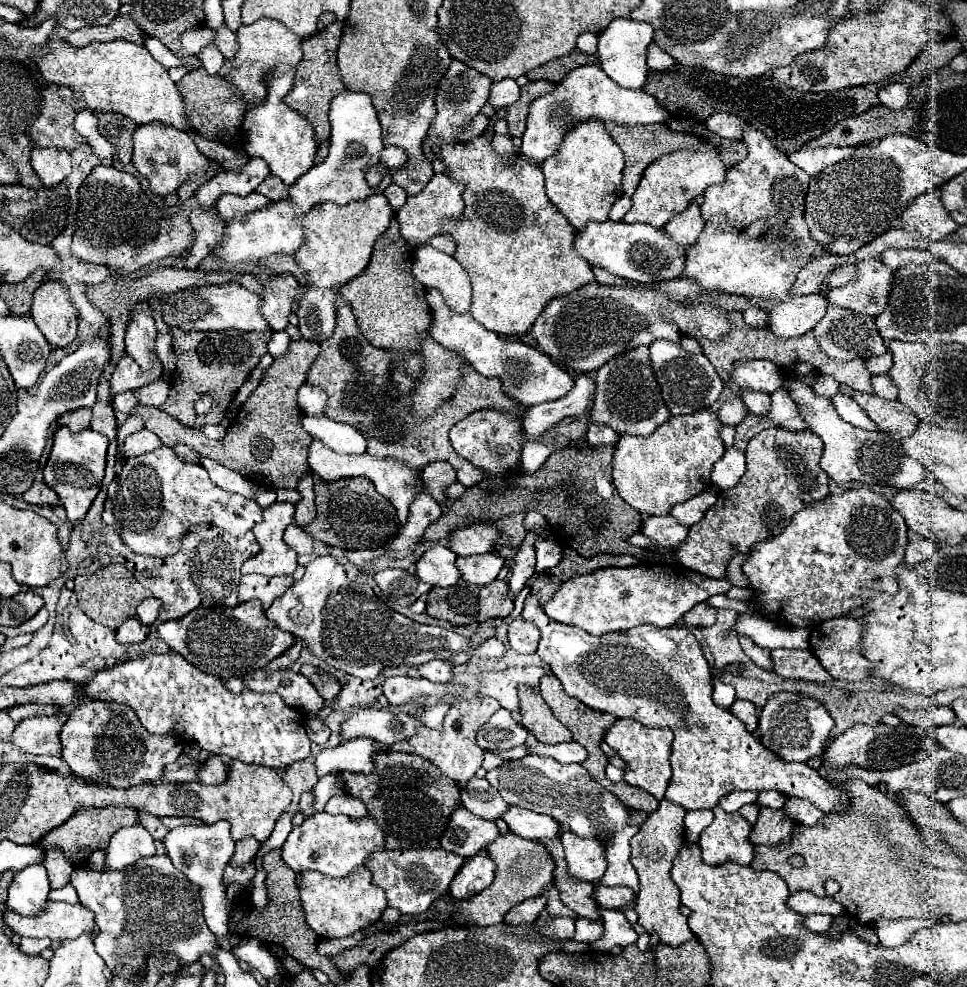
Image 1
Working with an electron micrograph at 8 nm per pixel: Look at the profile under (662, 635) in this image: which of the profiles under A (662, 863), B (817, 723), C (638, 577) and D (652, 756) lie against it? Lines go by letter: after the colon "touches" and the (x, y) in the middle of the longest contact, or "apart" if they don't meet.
A: touches (676, 803)
B: touches (778, 754)
C: touches (605, 632)
D: touches (671, 743)

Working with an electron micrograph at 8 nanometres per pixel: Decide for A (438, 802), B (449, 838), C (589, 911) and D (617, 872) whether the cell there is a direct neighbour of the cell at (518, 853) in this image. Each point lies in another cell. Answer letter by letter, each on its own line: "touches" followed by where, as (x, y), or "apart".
A: apart
B: touches (492, 841)
C: touches (550, 856)
D: apart

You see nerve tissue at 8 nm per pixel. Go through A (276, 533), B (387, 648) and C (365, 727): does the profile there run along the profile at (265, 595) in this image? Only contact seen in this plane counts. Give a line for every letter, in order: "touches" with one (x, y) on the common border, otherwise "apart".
A: touches (266, 575)
B: touches (280, 594)
C: apart

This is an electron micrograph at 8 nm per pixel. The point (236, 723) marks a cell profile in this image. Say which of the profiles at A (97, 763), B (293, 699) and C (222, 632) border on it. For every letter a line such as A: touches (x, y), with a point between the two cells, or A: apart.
A: touches (135, 717)
B: touches (280, 696)
C: touches (196, 666)

